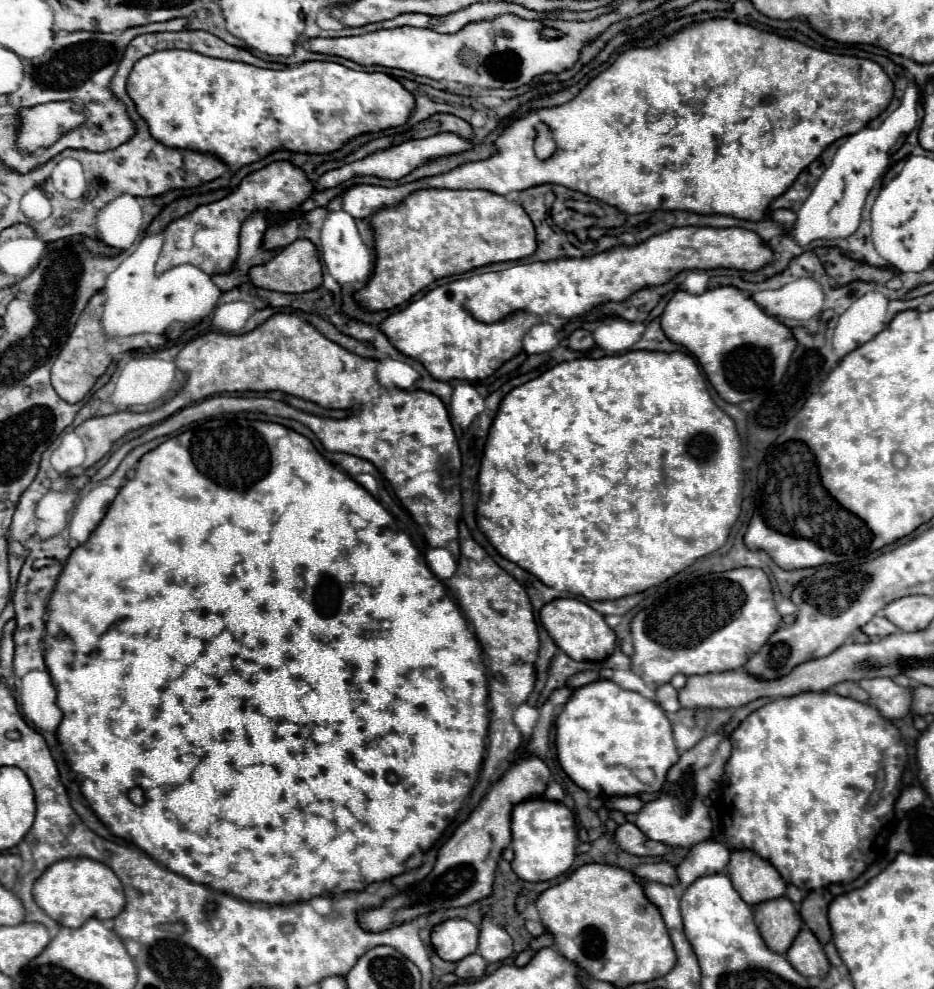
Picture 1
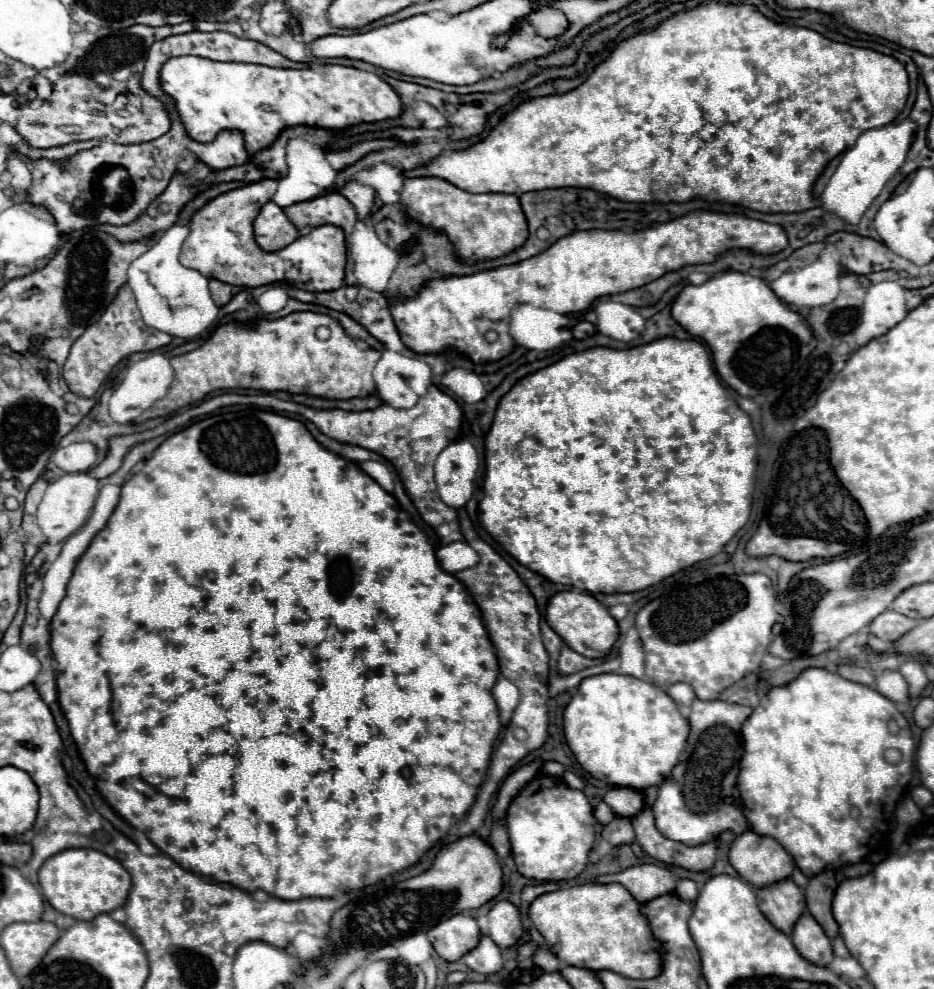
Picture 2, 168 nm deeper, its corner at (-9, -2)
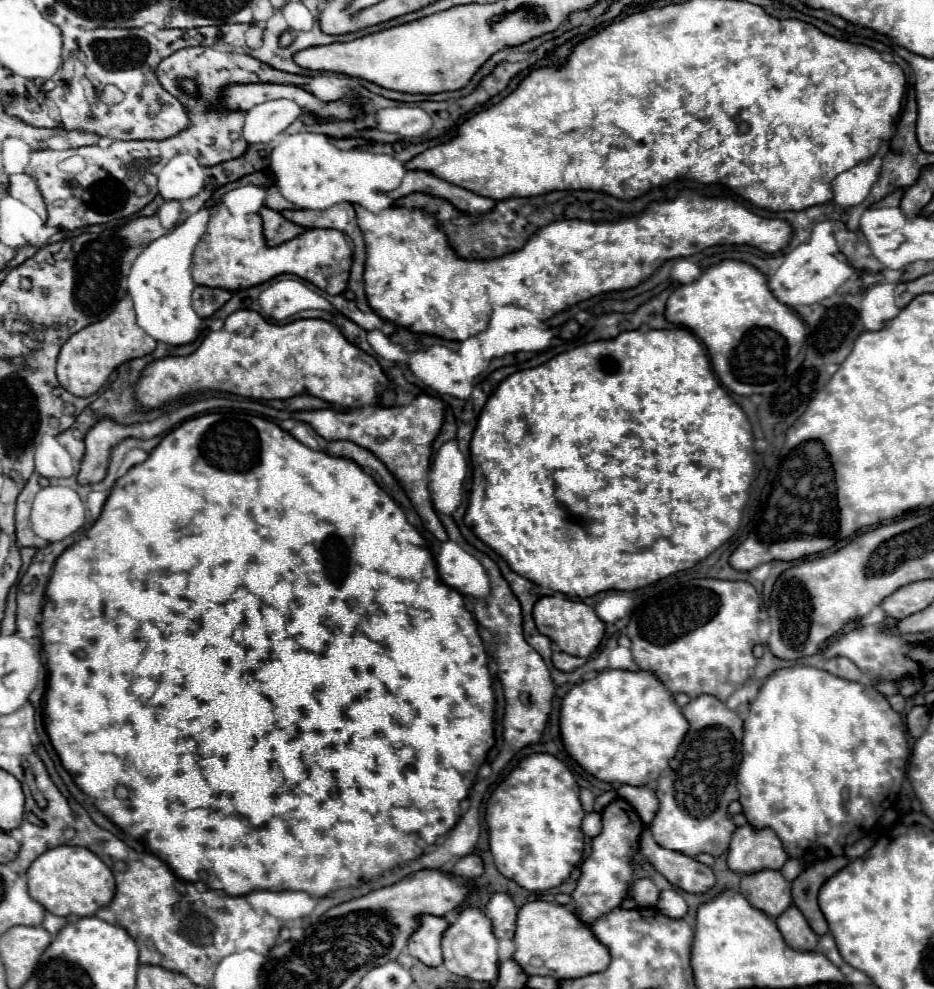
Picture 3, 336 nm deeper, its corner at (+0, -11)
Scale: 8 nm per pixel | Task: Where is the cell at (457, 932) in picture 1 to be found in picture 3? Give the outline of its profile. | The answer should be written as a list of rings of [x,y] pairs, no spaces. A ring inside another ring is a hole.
[[[432,914],[420,916],[420,926],[408,938],[408,952],[410,956],[418,958],[426,966],[440,966],[442,964],[442,950],[440,940],[444,930],[448,928],[448,920]]]

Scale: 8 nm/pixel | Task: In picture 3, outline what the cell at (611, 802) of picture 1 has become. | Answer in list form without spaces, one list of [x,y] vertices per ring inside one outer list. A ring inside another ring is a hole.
[[[622,798],[610,802],[602,812],[602,832],[592,840],[592,854],[580,866],[580,878],[576,890],[572,892],[572,908],[580,922],[590,926],[594,920],[618,908],[628,896],[632,880],[632,858],[638,852],[638,840],[642,834],[642,820],[636,810]]]

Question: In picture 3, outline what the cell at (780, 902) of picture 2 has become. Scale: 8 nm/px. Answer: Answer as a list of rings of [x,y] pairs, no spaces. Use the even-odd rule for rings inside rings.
[[[760,870],[744,874],[740,880],[740,894],[746,896],[752,906],[764,910],[772,918],[780,916],[792,904],[790,884],[780,870]]]

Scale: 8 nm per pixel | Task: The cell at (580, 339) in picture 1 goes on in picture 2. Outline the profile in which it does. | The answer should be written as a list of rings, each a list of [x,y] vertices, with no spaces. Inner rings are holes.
[[[579,321],[573,327],[573,335],[575,335],[575,339],[587,339],[587,337],[595,335],[595,325],[591,325],[589,321]]]

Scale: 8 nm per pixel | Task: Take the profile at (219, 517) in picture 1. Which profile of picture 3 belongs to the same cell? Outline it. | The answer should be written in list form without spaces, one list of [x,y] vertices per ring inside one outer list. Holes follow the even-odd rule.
[[[212,412],[204,416],[196,416],[186,420],[172,432],[168,432],[162,442],[150,452],[148,460],[132,466],[122,478],[116,480],[110,496],[104,504],[100,518],[84,532],[84,536],[68,546],[56,560],[52,576],[46,586],[46,600],[42,610],[42,646],[46,652],[46,666],[50,672],[48,692],[44,696],[44,726],[46,734],[60,756],[62,766],[74,778],[76,786],[94,796],[96,808],[108,816],[116,826],[120,826],[126,834],[140,840],[148,852],[164,860],[172,872],[188,882],[204,882],[212,890],[222,890],[230,896],[244,896],[254,890],[302,890],[314,898],[322,898],[332,890],[358,886],[362,880],[370,880],[380,876],[384,870],[392,870],[400,864],[406,864],[418,858],[428,846],[436,842],[438,836],[446,834],[460,818],[460,802],[466,798],[470,786],[476,780],[478,768],[486,760],[488,750],[494,744],[492,722],[494,722],[494,690],[488,672],[488,654],[484,642],[478,634],[478,624],[472,612],[466,608],[464,598],[454,588],[448,588],[442,580],[438,582],[436,560],[432,552],[424,546],[424,538],[420,532],[408,524],[408,580],[404,580],[404,524],[408,524],[404,510],[374,482],[370,474],[364,472],[354,460],[330,456],[326,452],[310,450],[302,442],[298,442],[292,434],[284,432],[272,420],[262,416],[250,416],[248,412]],[[228,442],[228,444],[226,444]],[[404,728],[412,732],[412,736],[424,736],[424,740],[436,740],[436,748],[432,752],[404,752]],[[290,736],[296,736],[296,752],[290,752]],[[312,744],[312,746],[308,746]],[[278,798],[286,798],[286,806],[276,802]]]

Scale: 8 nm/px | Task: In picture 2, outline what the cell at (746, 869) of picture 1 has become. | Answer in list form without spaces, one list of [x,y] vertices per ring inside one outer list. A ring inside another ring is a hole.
[[[745,831],[743,835],[739,835],[731,849],[729,849],[729,863],[735,867],[735,871],[747,881],[751,883],[755,889],[785,881],[791,877],[793,873],[793,861],[789,857],[789,853],[771,837],[761,837],[753,831]]]

